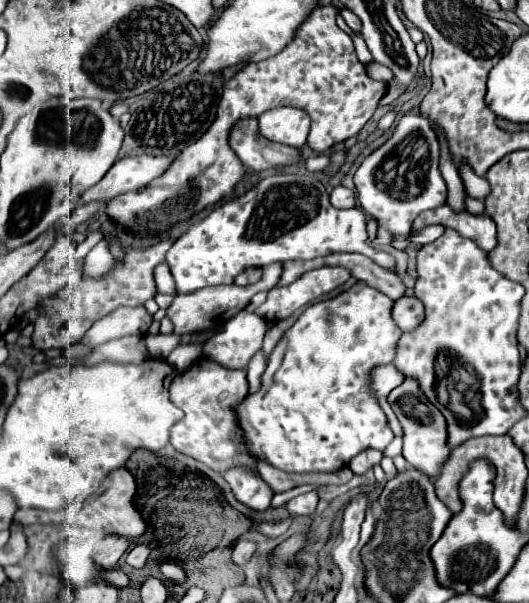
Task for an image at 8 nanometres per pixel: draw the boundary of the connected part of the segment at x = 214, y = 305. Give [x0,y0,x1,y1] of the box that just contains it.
[167,263,283,334]

